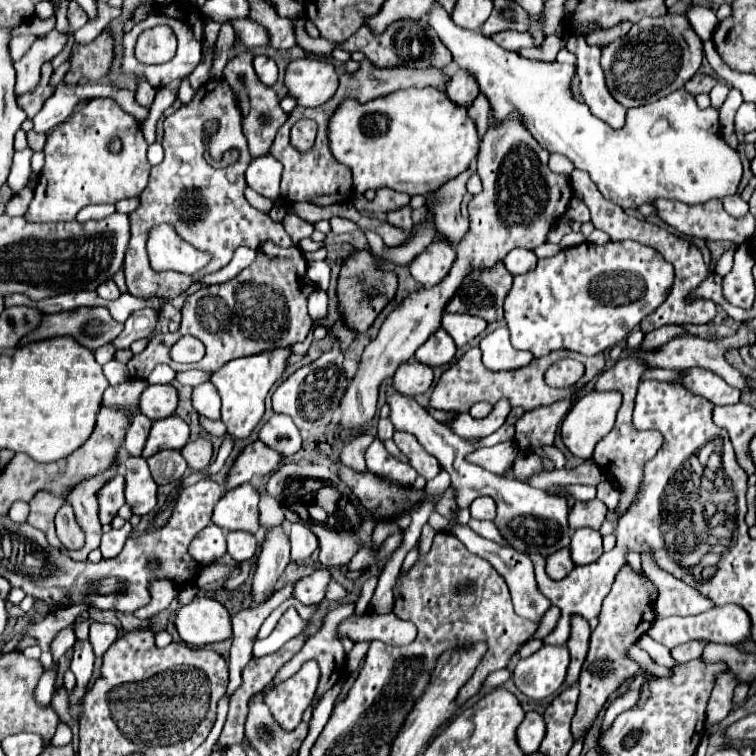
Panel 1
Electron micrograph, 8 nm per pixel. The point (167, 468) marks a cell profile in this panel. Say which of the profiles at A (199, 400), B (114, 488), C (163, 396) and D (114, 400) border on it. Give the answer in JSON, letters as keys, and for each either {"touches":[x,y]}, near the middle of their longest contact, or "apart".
{"A":"apart","B":"apart","C":"apart","D":"apart"}

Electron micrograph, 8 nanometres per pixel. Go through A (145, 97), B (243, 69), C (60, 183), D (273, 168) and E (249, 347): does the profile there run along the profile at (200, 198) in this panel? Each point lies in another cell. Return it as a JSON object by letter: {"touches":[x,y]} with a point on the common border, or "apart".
{"A":"apart","B":{"touches":[241,114]},"C":{"touches":[147,182]},"D":{"touches":[245,172]},"E":{"touches":[277,245]}}

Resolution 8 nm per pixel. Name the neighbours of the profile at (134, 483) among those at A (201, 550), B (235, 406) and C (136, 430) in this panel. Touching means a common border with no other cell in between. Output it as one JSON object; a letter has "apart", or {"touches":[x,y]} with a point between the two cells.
{"A":"apart","B":"apart","C":{"touches":[133,456]}}

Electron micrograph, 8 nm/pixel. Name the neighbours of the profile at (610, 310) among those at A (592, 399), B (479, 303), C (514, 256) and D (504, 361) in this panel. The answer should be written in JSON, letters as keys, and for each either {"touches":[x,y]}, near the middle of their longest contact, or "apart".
{"A":"apart","B":{"touches":[506,296]},"C":{"touches":[529,271]},"D":{"touches":[517,347]}}

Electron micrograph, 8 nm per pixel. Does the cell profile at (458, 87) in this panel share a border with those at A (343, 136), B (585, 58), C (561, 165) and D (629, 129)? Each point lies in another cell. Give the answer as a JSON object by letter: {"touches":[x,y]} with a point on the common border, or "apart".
{"A":{"touches":[453,102]},"B":"apart","C":"apart","D":{"touches":[471,77]}}

